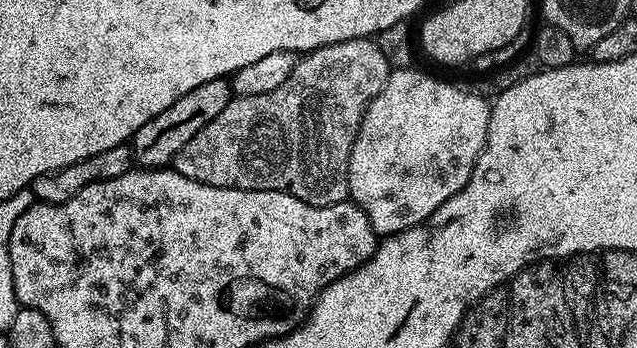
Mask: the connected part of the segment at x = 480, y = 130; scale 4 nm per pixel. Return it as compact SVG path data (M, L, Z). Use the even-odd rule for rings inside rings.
M418 67L391 72L380 95L368 103L350 156L349 200L368 215L368 223L372 223L375 233L391 237L393 233L424 223L466 186L486 142L490 107L491 102L480 94L457 89L430 73L421 73Z

